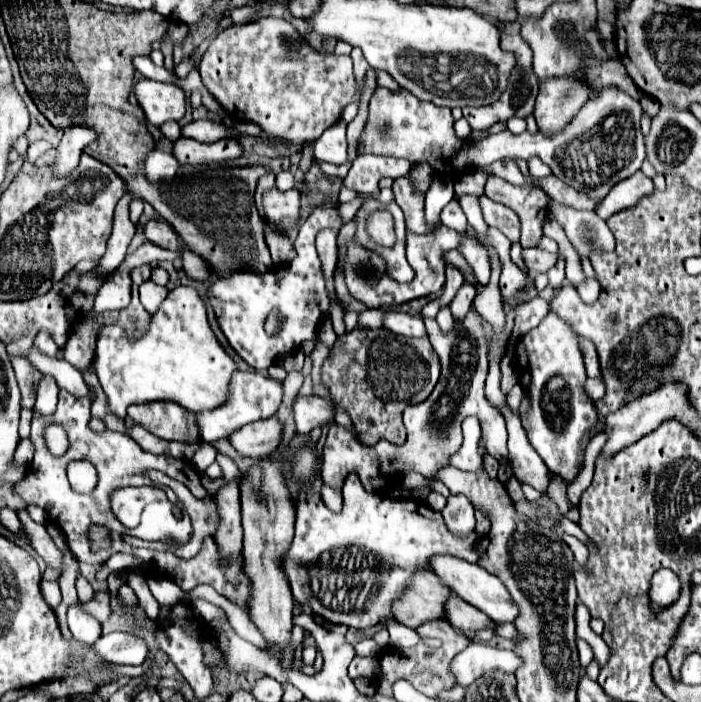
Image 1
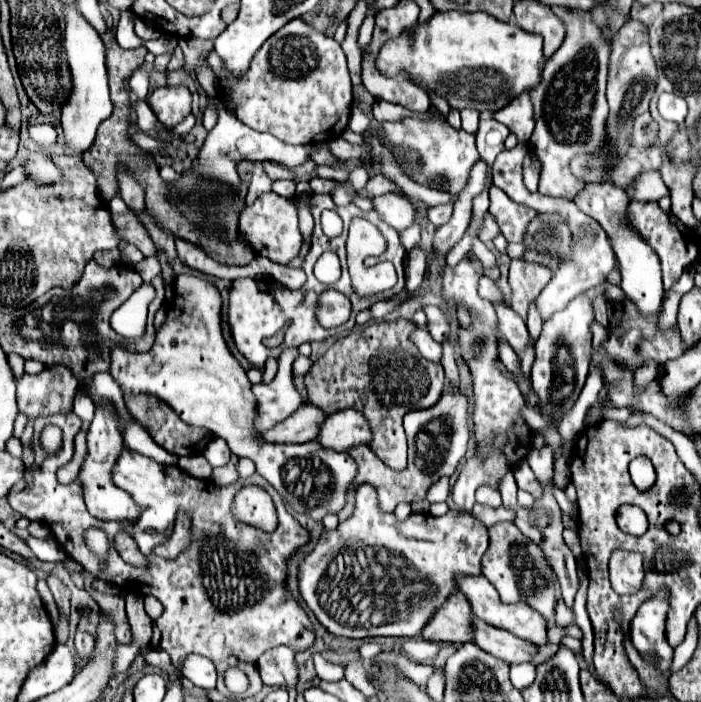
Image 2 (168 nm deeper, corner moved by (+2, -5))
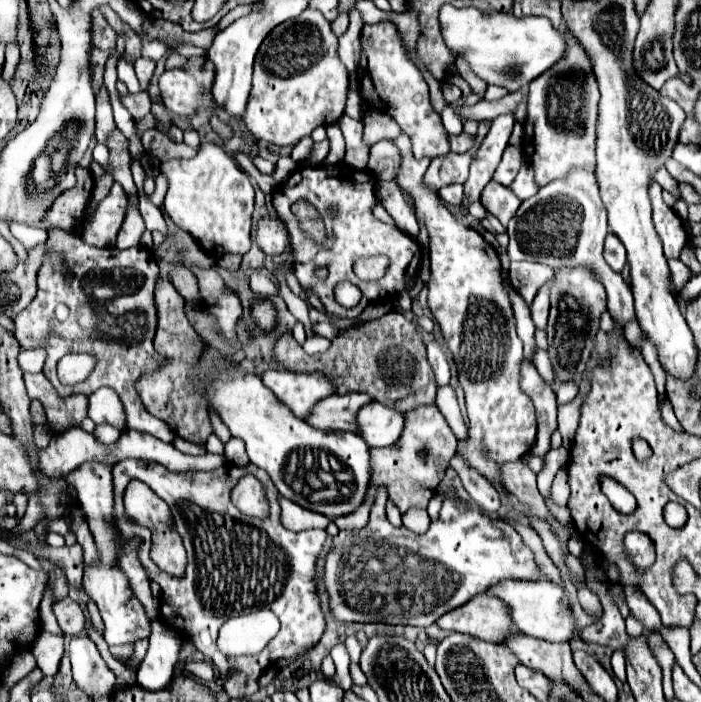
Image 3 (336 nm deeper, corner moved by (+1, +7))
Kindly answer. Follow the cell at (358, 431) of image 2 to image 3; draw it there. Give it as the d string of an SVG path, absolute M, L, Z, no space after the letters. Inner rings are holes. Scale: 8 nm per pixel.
M371 402L359 410L357 424L367 444L391 446L401 438L401 432L405 428L405 414L379 402Z

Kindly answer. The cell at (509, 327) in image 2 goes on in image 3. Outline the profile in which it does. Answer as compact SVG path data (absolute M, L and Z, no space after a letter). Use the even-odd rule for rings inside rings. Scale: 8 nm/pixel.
M545 350L535 352L535 368L537 368L537 372L541 372L541 378L555 390L555 384L557 384L555 382L555 372L553 372L553 364L551 364Z

